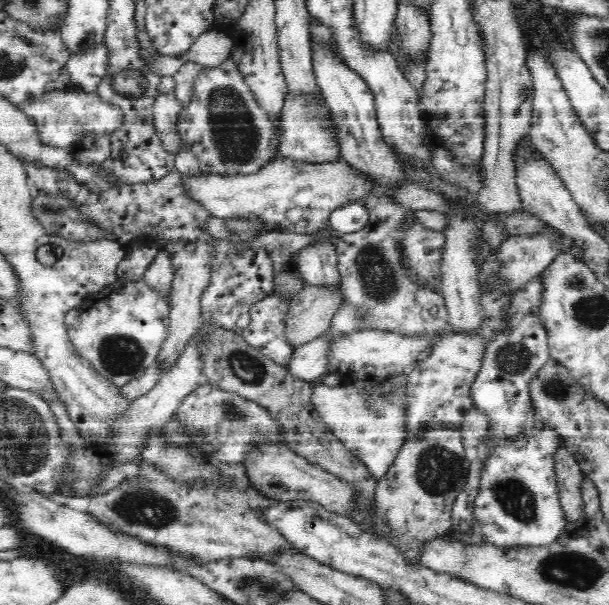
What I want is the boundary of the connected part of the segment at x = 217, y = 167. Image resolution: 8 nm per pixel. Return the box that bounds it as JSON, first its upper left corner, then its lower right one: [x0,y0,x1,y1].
[179,60,272,174]

